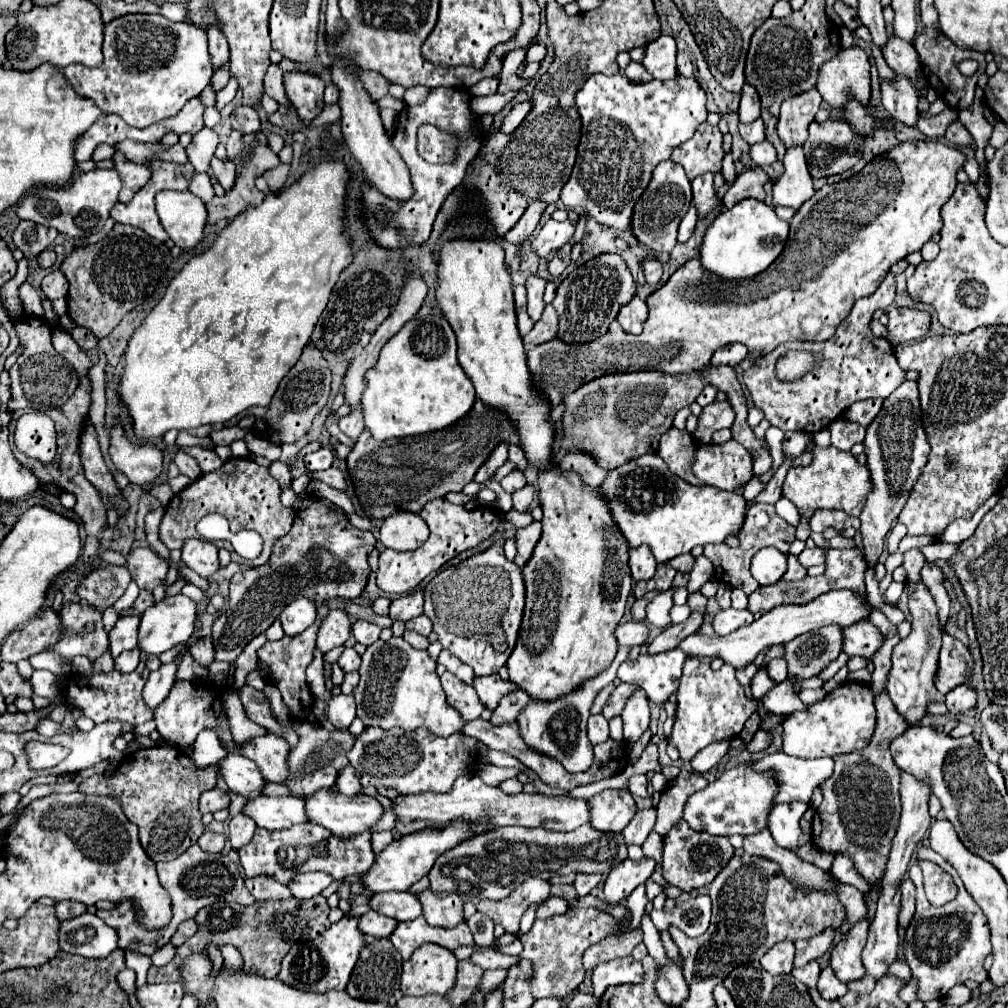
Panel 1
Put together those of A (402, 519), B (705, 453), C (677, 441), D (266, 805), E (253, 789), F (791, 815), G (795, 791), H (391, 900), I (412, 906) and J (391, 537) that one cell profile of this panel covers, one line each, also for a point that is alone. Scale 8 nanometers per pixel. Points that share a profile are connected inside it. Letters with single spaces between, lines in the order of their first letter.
A J
B
C
D
E
F
G
H I

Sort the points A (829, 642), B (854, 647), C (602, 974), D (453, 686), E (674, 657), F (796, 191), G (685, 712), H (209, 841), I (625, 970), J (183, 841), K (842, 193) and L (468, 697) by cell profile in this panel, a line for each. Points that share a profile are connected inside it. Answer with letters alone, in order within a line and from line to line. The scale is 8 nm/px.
A
B
C I
D L
E
F
G
H
J
K

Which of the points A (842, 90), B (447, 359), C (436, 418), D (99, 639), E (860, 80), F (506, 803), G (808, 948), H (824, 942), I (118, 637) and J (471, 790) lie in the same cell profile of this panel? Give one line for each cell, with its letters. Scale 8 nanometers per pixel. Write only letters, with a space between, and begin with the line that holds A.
A E
B C
D
F J
G H
I

